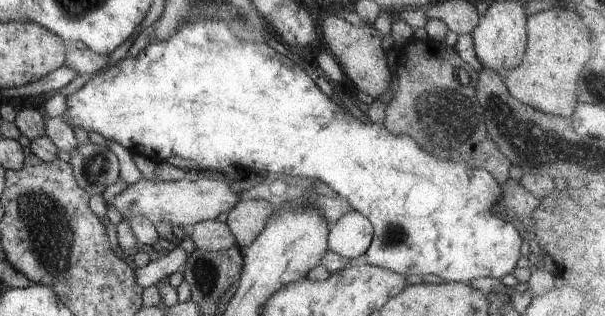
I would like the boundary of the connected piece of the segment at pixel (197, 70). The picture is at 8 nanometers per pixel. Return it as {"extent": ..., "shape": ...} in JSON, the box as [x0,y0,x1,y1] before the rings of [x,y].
{"extent":[62,18,522,284],"shape":[[[202,18],[183,24],[177,31],[165,41],[149,44],[135,57],[126,55],[92,79],[89,79],[75,93],[66,97],[65,113],[62,120],[70,127],[83,127],[85,131],[95,131],[103,135],[109,141],[116,141],[129,149],[132,154],[139,154],[155,161],[156,164],[165,162],[170,157],[178,157],[194,162],[201,168],[226,168],[233,166],[240,168],[248,175],[255,176],[262,173],[279,173],[291,177],[308,177],[319,179],[327,183],[339,196],[350,203],[353,210],[362,213],[374,227],[369,249],[363,258],[370,266],[385,268],[398,273],[410,281],[421,280],[425,275],[437,275],[443,281],[469,284],[472,279],[479,277],[496,277],[501,279],[509,275],[515,269],[520,258],[522,237],[514,227],[512,218],[504,219],[493,213],[495,203],[501,202],[501,189],[498,181],[485,170],[469,168],[467,164],[451,163],[429,155],[426,150],[420,148],[413,138],[409,136],[397,136],[386,130],[383,126],[371,123],[361,123],[357,118],[345,113],[335,104],[328,95],[325,95],[310,77],[291,59],[283,57],[267,44],[244,42],[237,39],[231,28],[222,21]]]}

